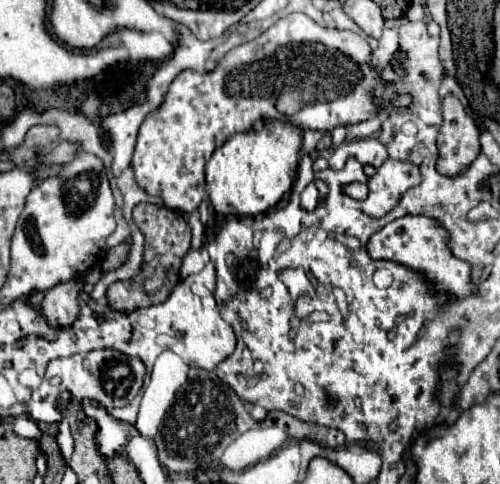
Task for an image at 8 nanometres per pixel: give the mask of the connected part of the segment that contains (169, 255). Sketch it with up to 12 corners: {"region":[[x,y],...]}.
{"region":[[139,203],[143,267],[107,289],[109,307],[167,299],[191,247],[183,213]]}

